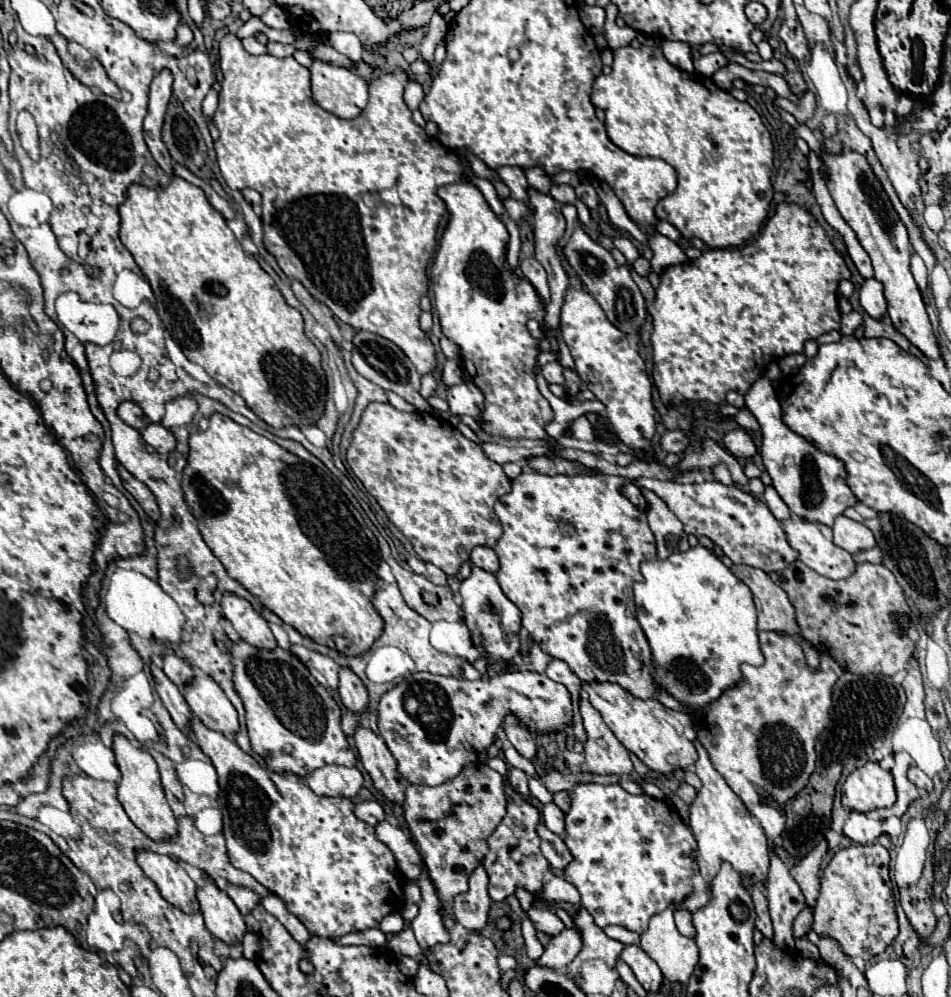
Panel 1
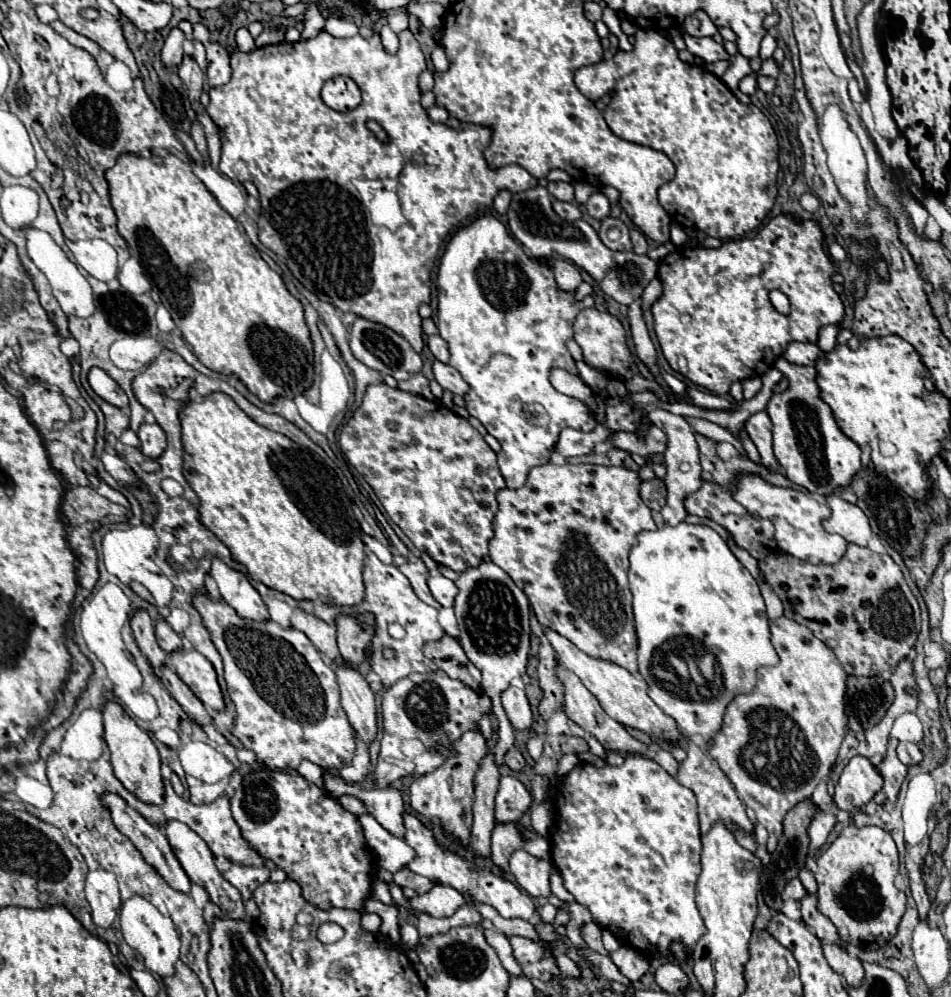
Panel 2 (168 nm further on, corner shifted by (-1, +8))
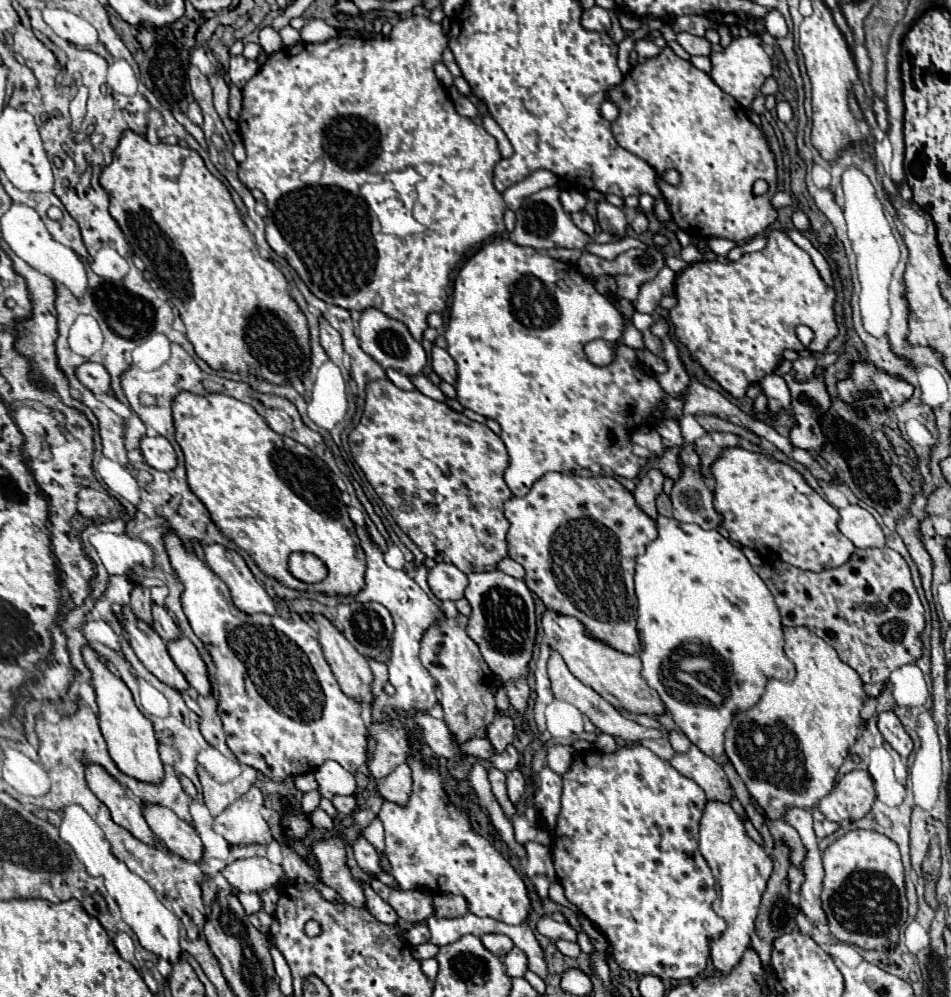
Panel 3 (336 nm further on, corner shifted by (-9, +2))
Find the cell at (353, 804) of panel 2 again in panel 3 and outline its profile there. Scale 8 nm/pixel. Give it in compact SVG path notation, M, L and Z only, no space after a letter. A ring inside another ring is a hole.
M336 795L336 797L332 797L332 805L336 807L338 813L350 815L356 809L356 799L354 797L344 797L344 795Z

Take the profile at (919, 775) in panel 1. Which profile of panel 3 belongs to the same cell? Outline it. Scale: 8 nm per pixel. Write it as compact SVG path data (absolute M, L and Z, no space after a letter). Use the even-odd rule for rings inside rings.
M884 711L878 715L878 731L890 743L890 747L900 753L900 757L908 757L912 751L912 739L904 731L900 719L892 711Z

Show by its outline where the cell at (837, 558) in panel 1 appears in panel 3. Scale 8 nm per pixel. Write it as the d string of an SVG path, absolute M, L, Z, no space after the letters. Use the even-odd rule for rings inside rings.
M728 447L712 463L710 471L716 481L714 509L722 515L722 527L734 543L742 543L758 555L772 551L784 563L806 571L840 567L854 553L856 547L838 529L838 509L824 501L794 467L766 453Z

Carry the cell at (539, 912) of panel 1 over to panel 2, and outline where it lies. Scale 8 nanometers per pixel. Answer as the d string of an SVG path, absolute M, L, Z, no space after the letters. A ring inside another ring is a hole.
M404 813L404 827L406 827L406 835L404 841L418 853L418 857L408 865L410 871L424 875L428 879L438 879L444 885L452 885L454 889L462 891L462 893L470 893L476 901L492 905L502 917L506 919L524 919L528 921L532 917L532 913L536 913L536 905L532 903L532 897L528 893L522 893L514 883L510 883L506 877L494 875L494 873L484 873L484 871L476 871L468 861L452 855L452 853L444 853L444 849L436 843L436 839L432 837L432 831L414 815Z

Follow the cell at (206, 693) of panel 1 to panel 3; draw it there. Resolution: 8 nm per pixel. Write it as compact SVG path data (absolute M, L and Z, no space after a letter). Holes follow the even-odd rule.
M180 637L176 641L166 643L170 657L174 659L176 667L180 673L186 677L186 681L200 693L208 695L210 693L210 681L208 681L208 671L204 661L200 659L194 643L188 637Z

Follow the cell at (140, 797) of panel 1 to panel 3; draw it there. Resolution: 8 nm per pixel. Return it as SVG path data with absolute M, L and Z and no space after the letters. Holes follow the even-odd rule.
M84 645L82 657L84 657L86 667L92 673L92 687L94 687L96 705L98 705L98 725L106 739L110 757L114 759L114 763L118 765L122 773L144 783L160 783L164 777L164 767L158 755L158 741L154 737L152 721L140 713L126 683L106 667L106 663L100 659L100 655L92 647Z

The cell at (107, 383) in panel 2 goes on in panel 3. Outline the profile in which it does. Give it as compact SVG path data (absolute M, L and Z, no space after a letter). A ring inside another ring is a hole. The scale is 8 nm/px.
M82 363L76 367L78 381L92 393L110 393L110 375L100 363Z

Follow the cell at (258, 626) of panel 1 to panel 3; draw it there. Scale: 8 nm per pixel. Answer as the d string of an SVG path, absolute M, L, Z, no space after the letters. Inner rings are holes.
M210 543L204 547L204 561L208 567L228 585L232 599L244 613L268 613L274 615L276 607L266 589L256 581L246 561L224 545Z

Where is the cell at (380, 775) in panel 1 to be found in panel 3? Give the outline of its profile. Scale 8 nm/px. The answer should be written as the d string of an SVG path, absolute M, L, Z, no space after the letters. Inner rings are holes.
M310 615L318 625L318 641L342 691L362 705L372 703L372 671L368 661L324 615Z

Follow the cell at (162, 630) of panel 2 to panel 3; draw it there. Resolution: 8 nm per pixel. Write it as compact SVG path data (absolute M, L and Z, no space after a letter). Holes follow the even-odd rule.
M152 603L152 627L154 627L154 631L156 631L164 641L178 639L178 633L180 633L180 631L178 631L174 619L170 617L170 613L168 613L164 607L160 607L160 605L156 605L156 603Z

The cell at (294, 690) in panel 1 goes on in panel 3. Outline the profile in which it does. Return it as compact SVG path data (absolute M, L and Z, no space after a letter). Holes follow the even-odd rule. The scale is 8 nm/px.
M174 531L164 535L164 547L178 581L184 585L180 595L182 609L192 631L204 643L204 649L214 661L218 681L216 711L224 725L226 745L236 759L262 771L274 781L316 771L326 759L334 759L346 771L356 773L368 757L368 733L362 721L362 705L342 693L330 665L324 659L312 625L306 619L286 619L282 615L266 613L248 615L240 611L234 605L226 583L208 565L204 565Z

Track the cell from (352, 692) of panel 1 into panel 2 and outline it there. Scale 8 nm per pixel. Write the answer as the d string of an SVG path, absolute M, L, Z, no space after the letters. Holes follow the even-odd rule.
M340 615L336 619L336 627L338 627L338 649L342 659L348 659L352 667L360 667L366 659L364 653L374 633L372 615L358 617L358 619Z

